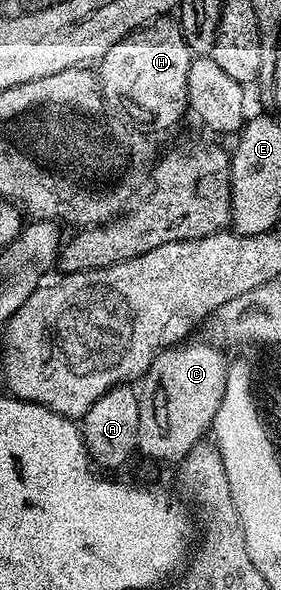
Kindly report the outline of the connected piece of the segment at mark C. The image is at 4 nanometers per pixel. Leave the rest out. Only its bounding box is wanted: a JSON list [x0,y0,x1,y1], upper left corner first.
[138,340,229,464]

